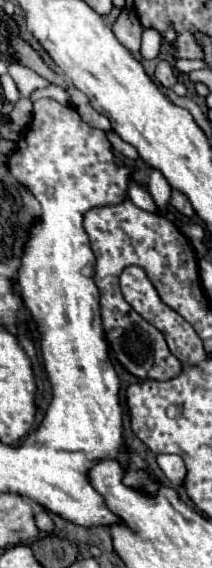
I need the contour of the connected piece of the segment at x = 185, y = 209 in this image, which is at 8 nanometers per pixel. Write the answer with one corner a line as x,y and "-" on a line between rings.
172,189
172,199
170,199
170,203
172,203
172,207
174,207
182,217
190,217
190,219
194,217
194,209
192,209
192,205
190,205
190,201
188,201
188,197
186,197
184,193

